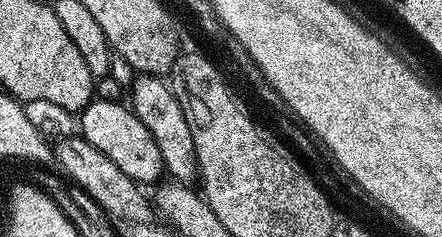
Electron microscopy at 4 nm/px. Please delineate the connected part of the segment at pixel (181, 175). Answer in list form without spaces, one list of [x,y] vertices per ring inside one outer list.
[[[139,76],[136,80],[138,81],[132,85],[132,101],[130,100],[132,112],[146,127],[146,131],[150,131],[154,143],[158,143],[167,176],[172,176],[169,178],[173,182],[191,186],[191,181],[195,182],[198,177],[194,143],[178,99],[172,94],[169,82],[159,76]]]

